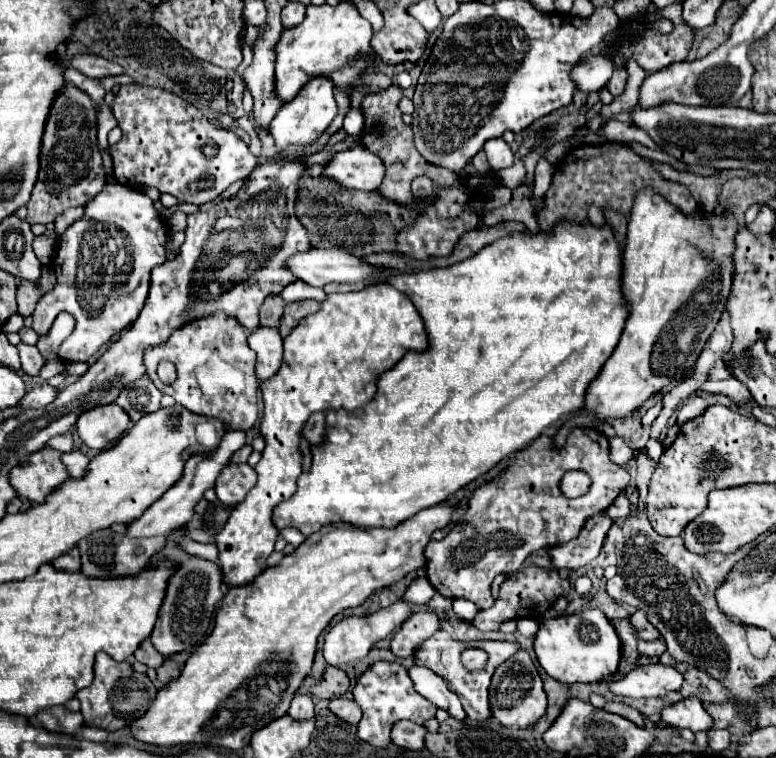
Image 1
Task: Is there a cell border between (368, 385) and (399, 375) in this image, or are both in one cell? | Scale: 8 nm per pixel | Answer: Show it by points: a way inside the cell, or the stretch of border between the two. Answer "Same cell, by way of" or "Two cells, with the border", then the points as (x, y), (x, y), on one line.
Two cells, with the border (367, 405), (374, 400), (376, 392), (378, 392), (378, 378), (386, 370), (393, 368), (404, 357)

